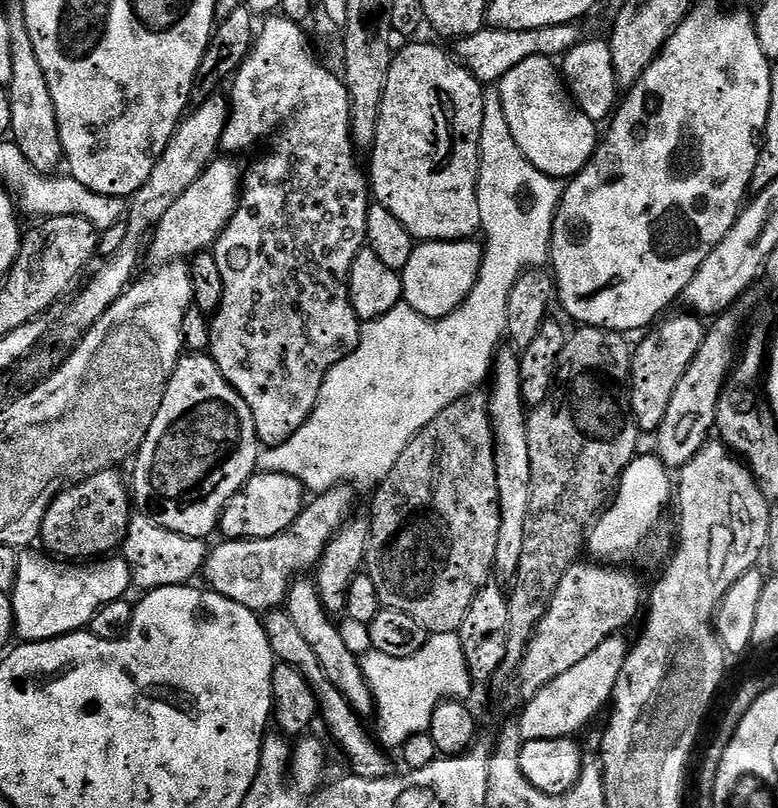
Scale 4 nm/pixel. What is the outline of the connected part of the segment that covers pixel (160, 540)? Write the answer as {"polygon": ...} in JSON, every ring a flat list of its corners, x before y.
{"polygon":[[136,514,128,523,128,537,122,545,122,558,132,571,133,585,137,589,140,587,144,588,143,590,151,590,195,581,192,579,201,575,209,551,209,545,205,541,174,534,150,522,145,516]]}

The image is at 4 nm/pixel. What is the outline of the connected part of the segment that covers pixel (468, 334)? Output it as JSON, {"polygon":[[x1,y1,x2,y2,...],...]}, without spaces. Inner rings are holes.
{"polygon":[[488,90,484,94,484,113,482,114,482,134,480,135,480,177,478,178,478,214,480,215,480,232,483,235,488,235,488,240,484,244,484,261,482,262,482,270,478,274,478,282,474,286,474,290,470,290,470,294,465,298,464,305,458,310,454,310,448,316,442,317,440,320,426,320,422,314,418,314,406,303,400,303,394,306,394,310,390,310,390,314,386,314,377,320,367,321,361,327,360,341,358,346,349,356,342,362,335,364,328,372,328,377,324,379,324,385,320,391,318,402,314,406,314,410,310,414,310,418,306,423,298,429,294,435,286,442,282,442,273,448,264,448,260,453,260,457,256,459,256,467,262,472,283,472,289,466,287,464,296,464,294,475,300,484,303,484,309,493,319,494,330,490,331,488,339,488,344,486,357,486,356,484,372,484,371,486,379,485,380,481,390,474,390,470,394,466,394,462,398,462,398,458,402,454,402,450,406,450,406,446,414,439,416,435,426,427,434,418,438,418,438,414,442,414,442,410,446,410,446,406,450,406,456,400,461,400,463,396,469,392,479,389,480,383,487,381,490,376,492,362,496,358,496,353,501,347,507,330,507,302,510,298,510,292,514,289,514,284,518,282,524,272,532,269,543,269,549,263,552,254,552,227,554,226,554,218,556,211,560,205,560,199,564,197,565,185,559,179,548,176,542,170,538,170,530,162,530,158,526,158,526,154,522,154,522,150,518,150,518,142,514,142,514,134,510,134,510,126,506,123,504,111,502,110,502,102,500,101,499,91]]}

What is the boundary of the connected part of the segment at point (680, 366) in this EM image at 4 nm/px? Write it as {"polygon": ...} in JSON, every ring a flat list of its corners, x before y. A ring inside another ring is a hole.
{"polygon":[[695,314,684,315,686,316,672,316,669,320,661,319,647,333,649,336,640,345,635,345,632,354,630,399,632,417,641,432,656,433,659,430,678,382,681,381,687,367,694,361,694,356,702,346,706,331,705,321]]}

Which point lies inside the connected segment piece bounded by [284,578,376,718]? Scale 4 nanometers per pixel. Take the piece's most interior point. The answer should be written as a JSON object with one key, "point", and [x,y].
{"point":[342,667]}

